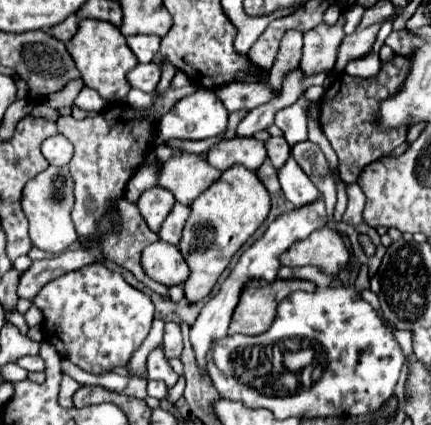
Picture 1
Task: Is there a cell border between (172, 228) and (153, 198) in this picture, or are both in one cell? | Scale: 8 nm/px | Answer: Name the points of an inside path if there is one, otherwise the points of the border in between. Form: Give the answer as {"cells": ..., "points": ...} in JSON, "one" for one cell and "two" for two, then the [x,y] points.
{"cells":"two","points":[[157,234],[161,231],[162,225],[165,223],[166,217],[168,217],[170,211],[173,211],[175,202]]}

